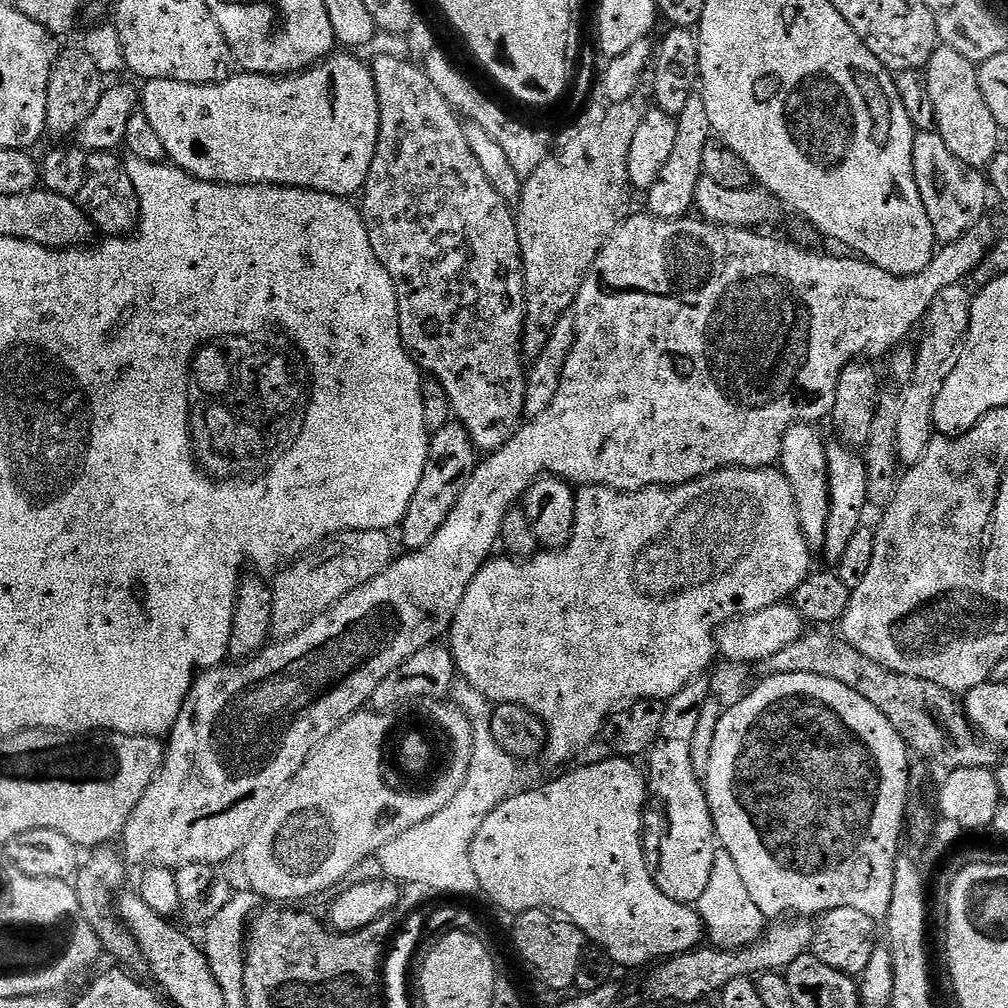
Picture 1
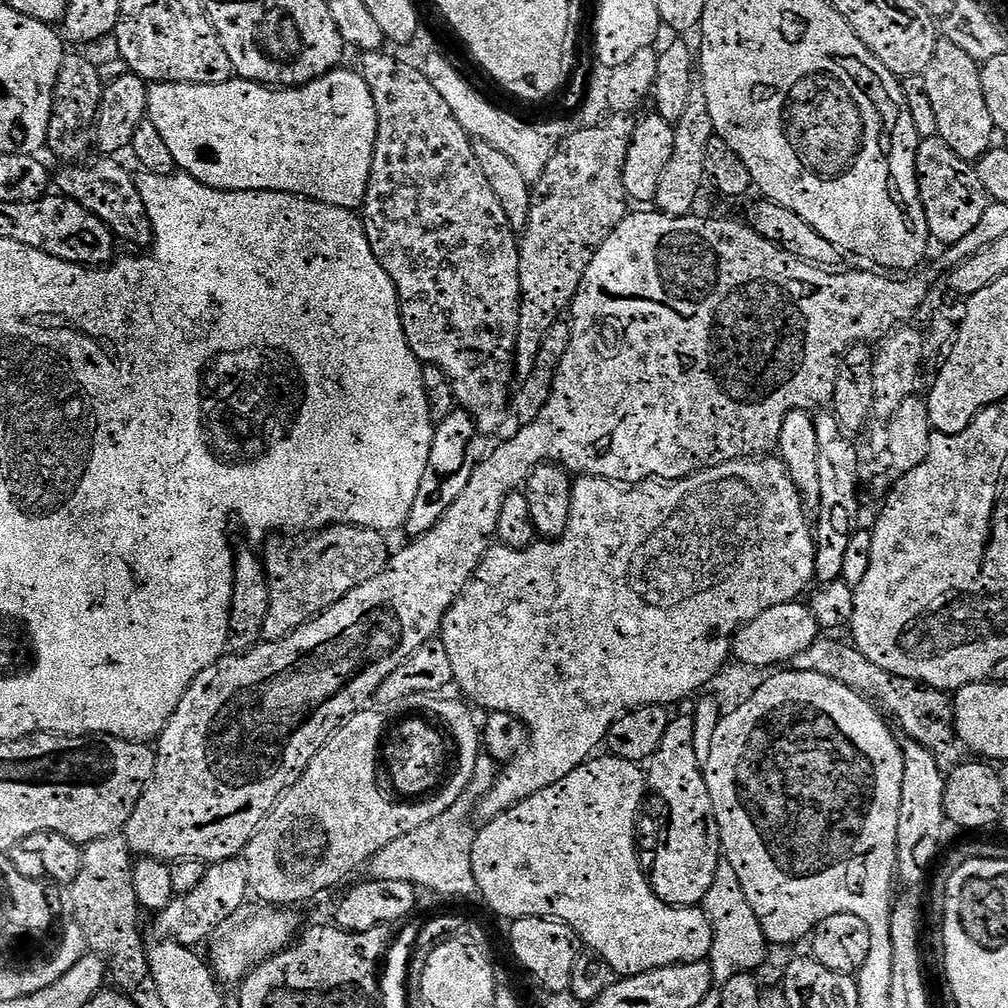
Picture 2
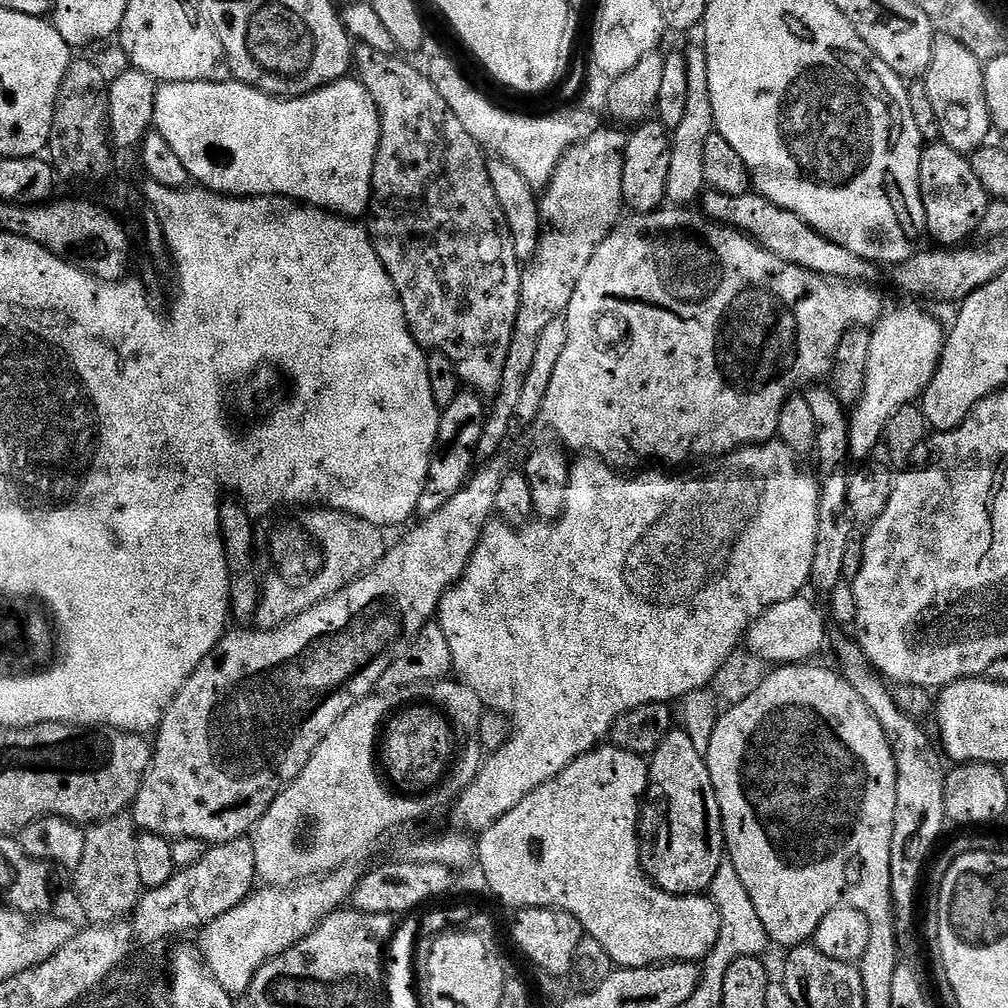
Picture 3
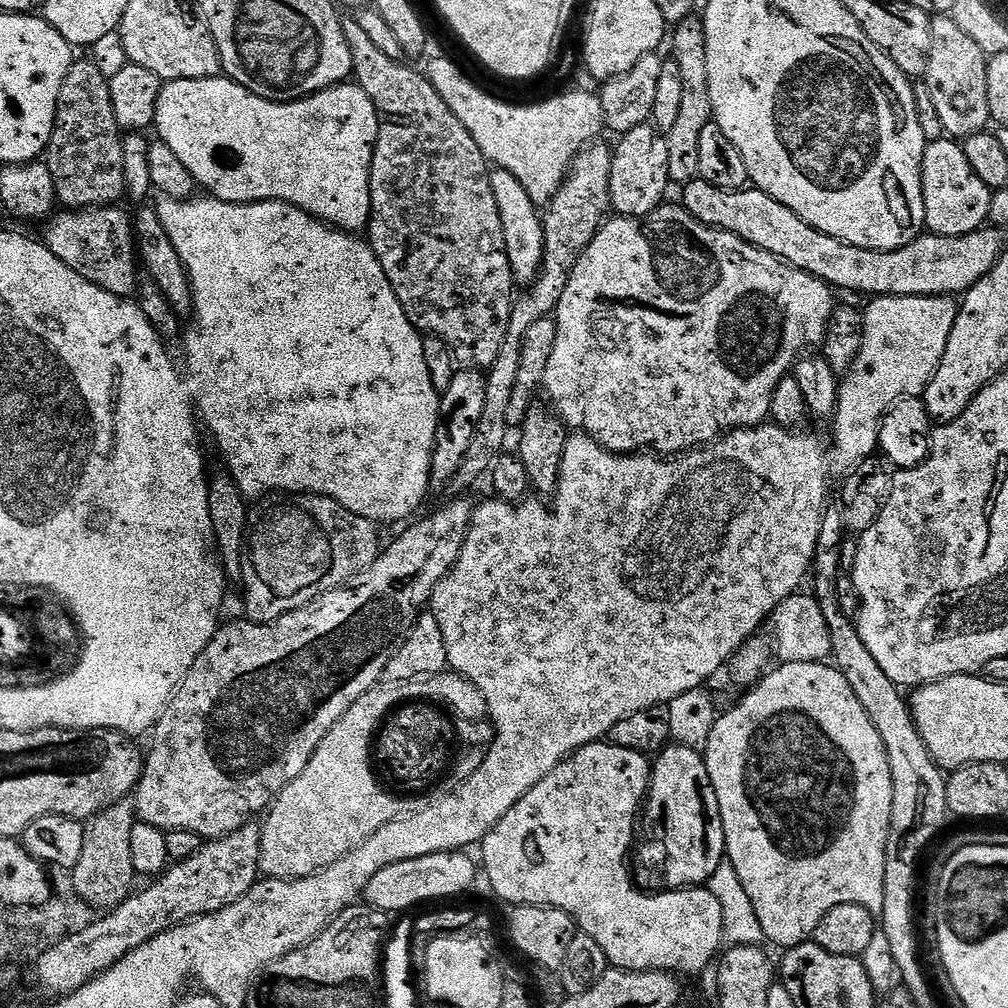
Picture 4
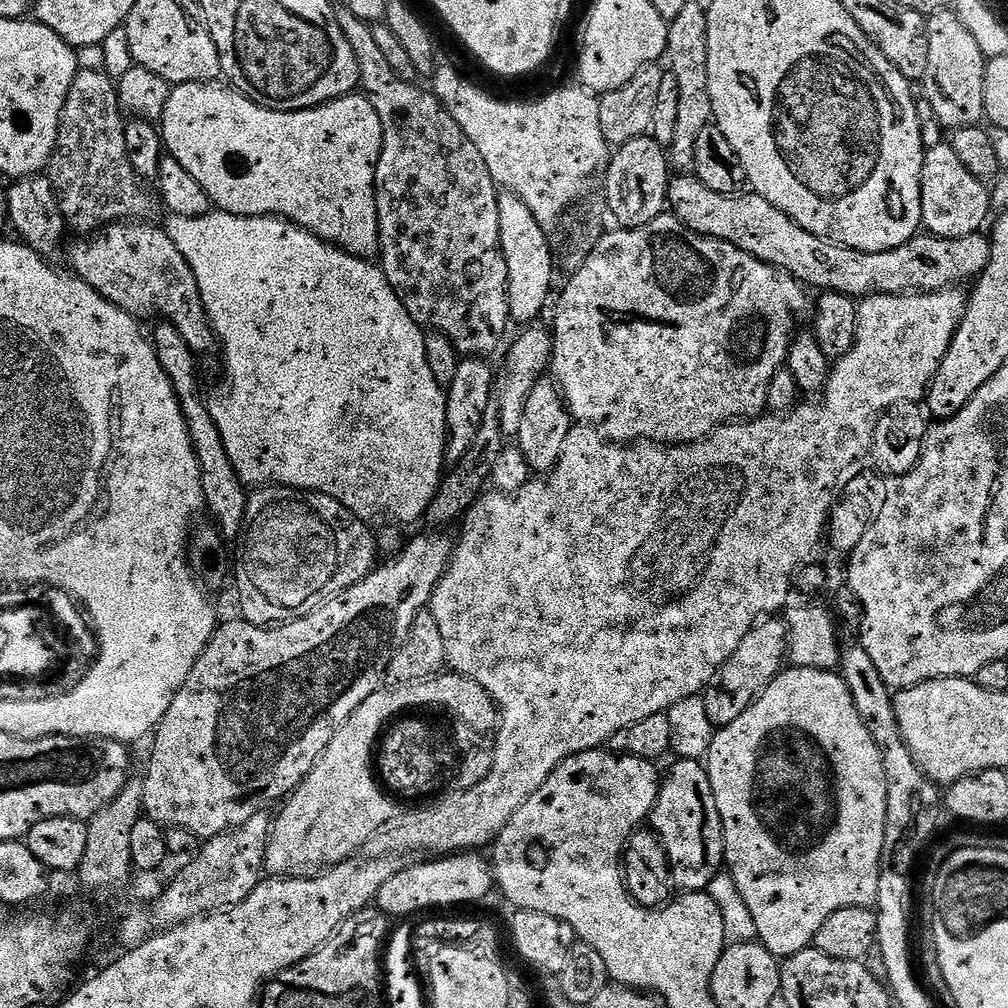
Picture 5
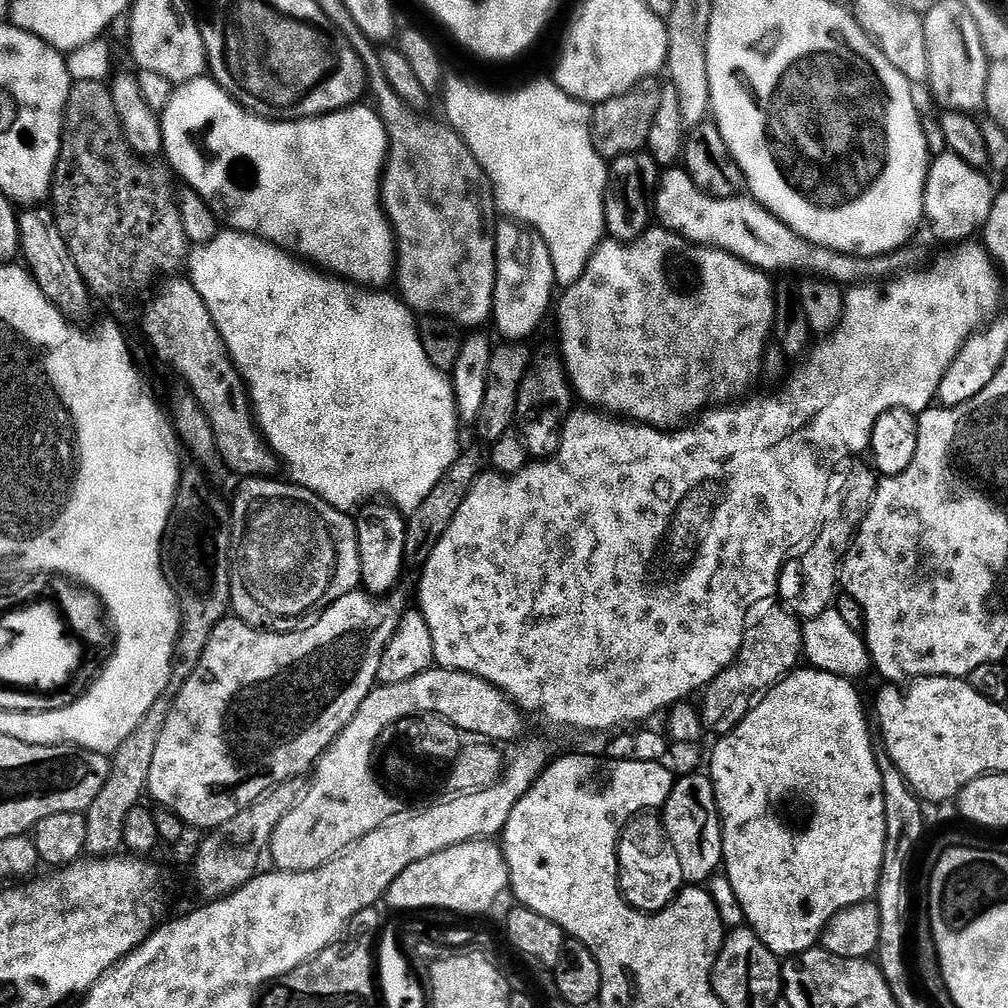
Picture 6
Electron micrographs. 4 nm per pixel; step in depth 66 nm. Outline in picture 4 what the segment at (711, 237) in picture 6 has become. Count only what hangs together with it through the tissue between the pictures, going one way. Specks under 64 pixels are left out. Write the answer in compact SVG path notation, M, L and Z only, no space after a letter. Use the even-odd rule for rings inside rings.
M697 178L683 187L684 208L697 220L697 225L732 232L738 240L744 241L753 249L761 248L756 250L761 253L769 252L764 254L808 272L815 280L822 280L833 289L845 288L848 292L861 292L864 298L959 297L990 275L1000 261L1001 252L1006 248L992 226L985 226L959 240L951 240L948 236L921 234L913 244L908 244L897 252L861 252L858 248L851 248L848 244L841 244L834 238L822 235L766 193L759 190L748 191L716 188Z

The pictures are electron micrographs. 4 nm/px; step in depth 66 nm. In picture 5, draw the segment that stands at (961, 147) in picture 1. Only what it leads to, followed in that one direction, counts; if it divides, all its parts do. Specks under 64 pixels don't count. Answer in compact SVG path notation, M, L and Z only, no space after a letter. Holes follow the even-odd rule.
M940 10L926 20L928 38L928 67L922 73L923 99L930 102L938 122L945 129L974 128L985 119L984 66L986 58L974 42L974 36L962 26L952 10Z

